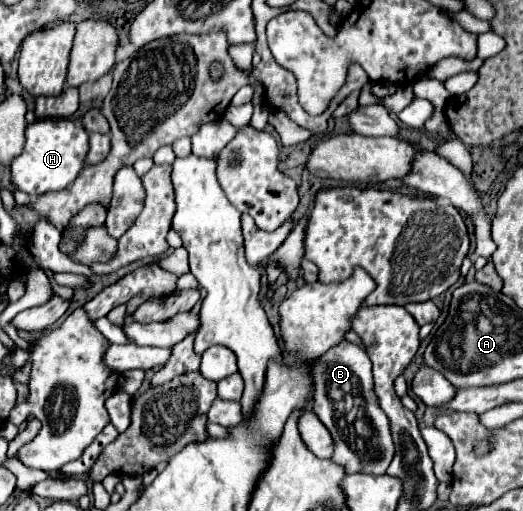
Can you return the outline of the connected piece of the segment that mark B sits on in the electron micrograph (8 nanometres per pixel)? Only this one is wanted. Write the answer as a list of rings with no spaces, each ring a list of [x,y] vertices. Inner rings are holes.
[[[342,340],[336,348],[324,352],[316,364],[308,364],[308,368],[314,386],[314,412],[330,430],[336,444],[334,462],[342,464],[348,474],[386,474],[394,456],[394,442],[388,418],[380,410],[374,394],[372,364],[366,352],[358,344]]]

